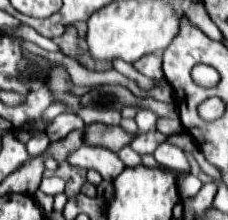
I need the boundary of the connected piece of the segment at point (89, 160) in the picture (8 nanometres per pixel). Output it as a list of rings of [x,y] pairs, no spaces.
[[[81,145],[81,149],[73,151],[67,161],[71,165],[83,167],[83,169],[95,169],[101,173],[105,181],[113,181],[123,169],[123,161],[117,157],[117,153],[103,149],[103,147],[91,147],[91,145]]]

